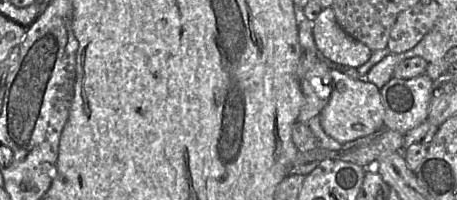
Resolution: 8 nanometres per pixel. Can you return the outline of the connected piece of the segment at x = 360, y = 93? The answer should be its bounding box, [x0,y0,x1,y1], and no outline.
[320,69,384,145]

